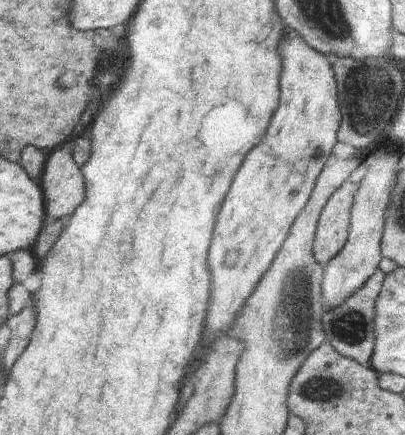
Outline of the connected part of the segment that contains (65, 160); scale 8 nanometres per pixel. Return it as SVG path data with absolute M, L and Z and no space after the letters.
M70 145L47 153L40 181L43 183L45 209L52 220L73 214L85 198L83 170L76 162Z

